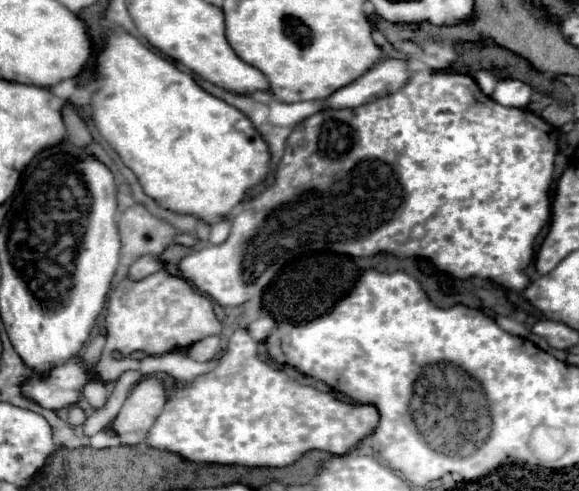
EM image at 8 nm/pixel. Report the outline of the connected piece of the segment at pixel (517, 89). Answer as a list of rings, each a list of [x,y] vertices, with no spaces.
[[[498,81],[492,99],[500,105],[524,109],[532,99],[532,89],[520,81]]]

